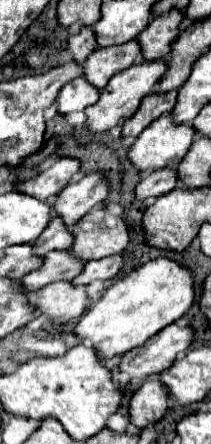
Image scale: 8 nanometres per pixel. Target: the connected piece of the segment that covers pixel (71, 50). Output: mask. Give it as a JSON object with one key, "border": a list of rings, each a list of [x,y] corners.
{"border":[[[80,28],[80,30],[74,30],[70,36],[68,36],[68,42],[66,42],[66,52],[70,54],[70,58],[78,64],[82,64],[90,52],[96,48],[96,44],[92,44],[92,28]]]}

